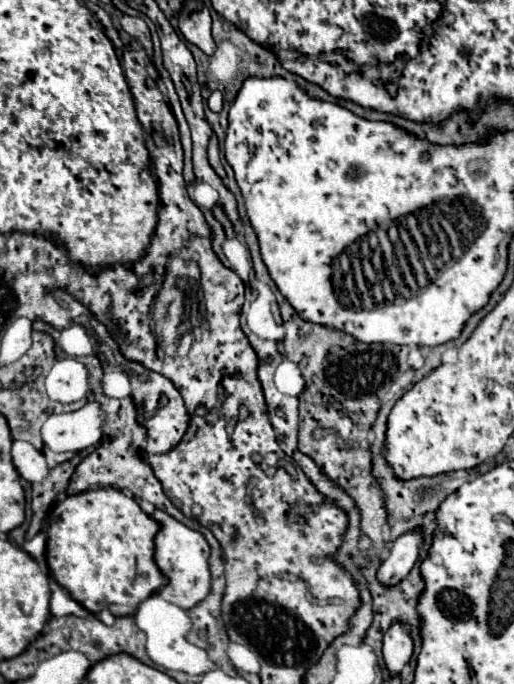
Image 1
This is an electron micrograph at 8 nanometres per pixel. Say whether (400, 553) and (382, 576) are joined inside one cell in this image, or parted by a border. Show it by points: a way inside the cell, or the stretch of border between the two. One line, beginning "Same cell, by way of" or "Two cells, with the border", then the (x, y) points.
Same cell, by way of (388, 564)

